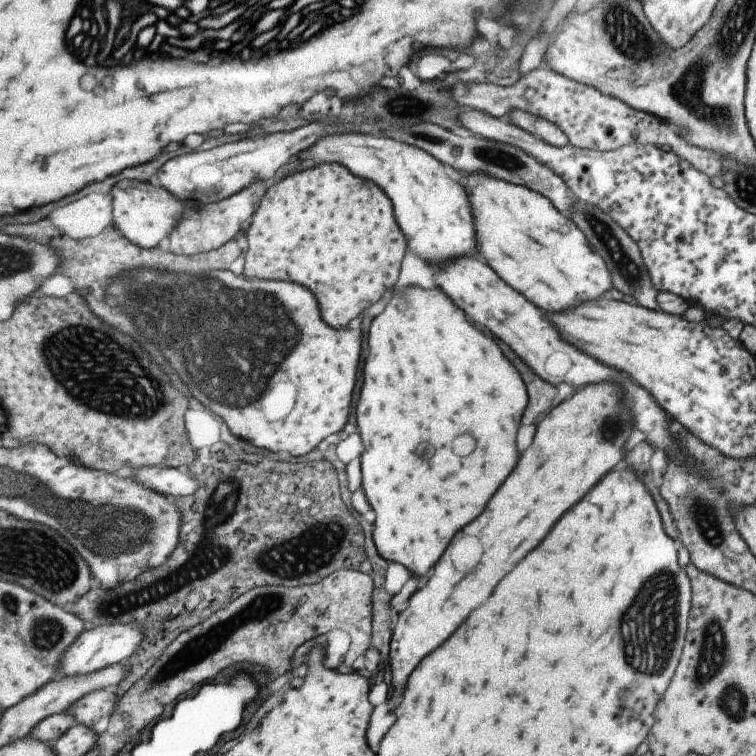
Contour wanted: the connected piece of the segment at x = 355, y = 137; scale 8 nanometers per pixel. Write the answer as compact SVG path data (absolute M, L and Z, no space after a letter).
M350 131L319 137L310 147L298 152L297 159L301 163L304 160L311 160L313 166L320 163L337 163L343 165L356 177L367 179L377 185L391 201L395 222L401 229L406 244L425 264L435 265L439 260L449 260L473 252L473 226L471 226L471 214L465 198L468 195L465 194L464 186L461 180L457 181L457 178L451 178L445 172L446 166L424 150L391 137Z

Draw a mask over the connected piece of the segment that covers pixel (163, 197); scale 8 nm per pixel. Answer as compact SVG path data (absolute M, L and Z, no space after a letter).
M127 180L117 184L110 194L112 226L129 242L148 249L162 244L166 236L175 230L178 218L185 213L183 203L178 201L156 182Z

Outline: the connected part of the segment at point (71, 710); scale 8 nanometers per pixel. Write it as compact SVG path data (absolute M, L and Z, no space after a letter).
M97 688L75 699L64 712L72 717L75 724L102 733L118 698L111 688Z

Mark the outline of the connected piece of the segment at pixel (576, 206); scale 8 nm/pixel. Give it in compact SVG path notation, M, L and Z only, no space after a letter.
M583 201L576 202L570 207L570 218L577 228L583 232L591 248L603 259L612 277L612 288L622 295L629 296L634 304L645 307L650 311L659 310L656 300L657 291L651 284L649 275L646 273L639 249L631 242L630 238L622 231L622 228L602 210L592 207Z

